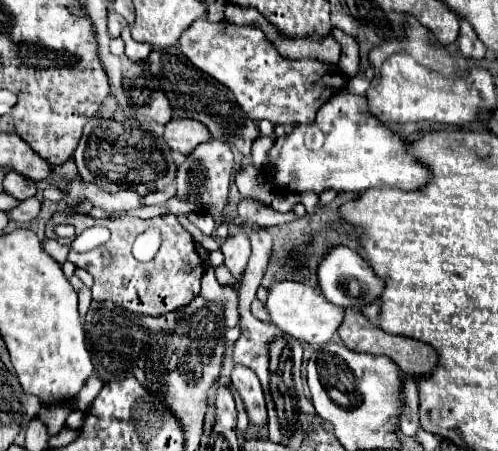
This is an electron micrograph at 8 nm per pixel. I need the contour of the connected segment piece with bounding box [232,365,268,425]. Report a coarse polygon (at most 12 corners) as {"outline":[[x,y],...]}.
{"outline":[[244,365],[232,369],[252,425],[266,425],[266,403],[260,381]]}

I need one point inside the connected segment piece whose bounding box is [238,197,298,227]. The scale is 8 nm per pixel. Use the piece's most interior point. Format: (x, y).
(252, 211)

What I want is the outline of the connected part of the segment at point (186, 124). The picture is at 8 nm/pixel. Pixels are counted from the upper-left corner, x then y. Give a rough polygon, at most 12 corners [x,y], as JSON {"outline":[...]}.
{"outline":[[172,119],[166,145],[184,155],[210,139],[196,119]]}

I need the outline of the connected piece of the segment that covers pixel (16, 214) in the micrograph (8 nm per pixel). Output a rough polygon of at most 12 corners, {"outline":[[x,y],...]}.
{"outline":[[30,197],[8,211],[12,221],[32,221],[40,213],[40,199]]}

